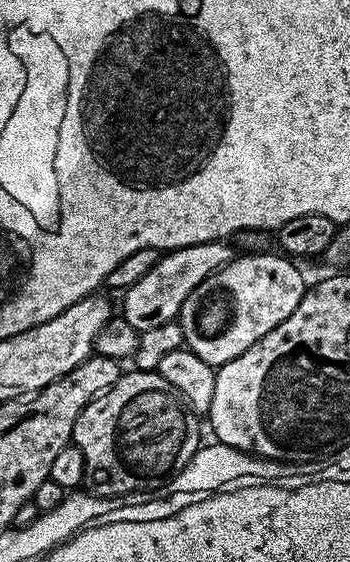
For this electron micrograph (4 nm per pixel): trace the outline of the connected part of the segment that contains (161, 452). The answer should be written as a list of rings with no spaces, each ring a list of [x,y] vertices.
[[[137,369],[127,370],[118,380],[116,385],[112,385],[112,389],[108,389],[103,395],[97,395],[87,407],[82,410],[80,417],[76,417],[76,425],[74,426],[73,446],[80,449],[80,453],[84,453],[84,487],[91,495],[96,495],[100,499],[107,501],[118,501],[123,497],[134,497],[137,491],[146,491],[142,493],[158,493],[165,488],[167,483],[175,479],[184,469],[184,465],[188,465],[188,461],[196,454],[200,446],[198,440],[198,423],[199,416],[195,415],[182,398],[181,393],[168,381],[164,381],[164,377],[160,377],[157,371],[140,371]]]

